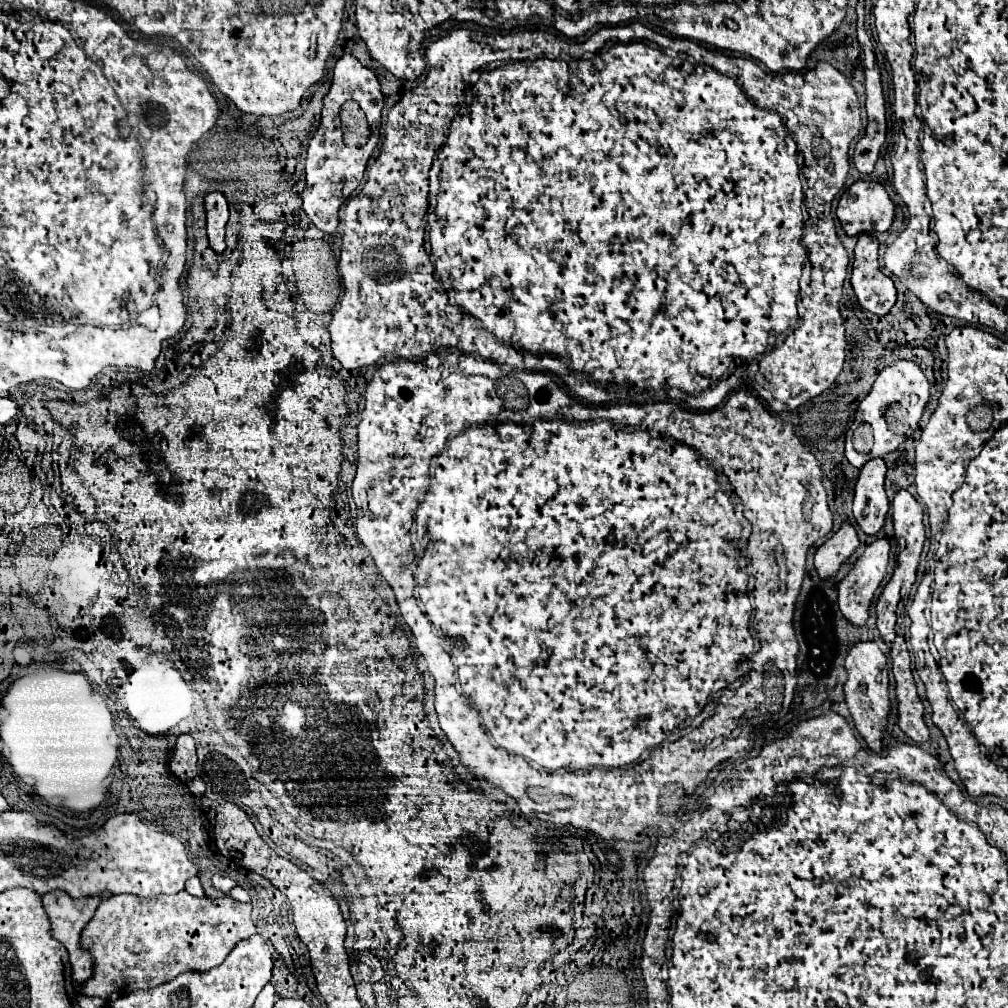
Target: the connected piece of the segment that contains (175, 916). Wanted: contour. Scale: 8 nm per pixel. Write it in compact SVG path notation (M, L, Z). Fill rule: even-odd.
M179 892L171 896L159 894L147 900L131 894L119 894L103 900L93 920L85 926L85 932L81 936L81 946L89 946L89 950L93 952L95 974L91 980L79 986L79 992L87 996L99 996L111 1002L117 1000L119 996L125 996L131 990L165 984L183 972L191 972L191 970L207 972L215 966L221 966L223 960L229 956L229 952L241 940L253 934L255 934L255 924L251 920L251 904L241 904L231 896L197 898L187 892Z

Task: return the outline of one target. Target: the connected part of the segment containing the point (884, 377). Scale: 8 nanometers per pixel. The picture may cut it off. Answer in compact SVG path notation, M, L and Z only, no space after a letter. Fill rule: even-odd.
M907 360L894 362L890 366L885 367L879 372L871 392L865 396L865 400L859 404L859 410L855 414L855 424L851 426L851 430L855 430L859 424L867 422L873 428L873 436L875 436L875 444L873 450L869 454L865 454L865 462L869 458L885 458L887 454L895 452L917 428L919 428L919 420L923 416L925 406L929 404L929 380L925 378L925 374L917 366L916 363ZM899 404L901 410L905 410L905 424L901 426L901 430L893 430L887 422L887 410Z

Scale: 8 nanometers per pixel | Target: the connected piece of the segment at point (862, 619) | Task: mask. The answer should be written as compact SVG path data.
M875 538L873 544L865 548L865 554L859 558L859 562L851 568L849 576L839 584L839 610L853 626L865 626L869 620L869 606L875 596L875 590L887 576L887 564L889 564L889 542L885 538Z

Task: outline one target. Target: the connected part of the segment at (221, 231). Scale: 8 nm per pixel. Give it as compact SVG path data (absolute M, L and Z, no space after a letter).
M213 192L205 198L205 212L207 212L207 234L211 248L221 254L225 250L225 224L229 218L227 200L223 194Z

